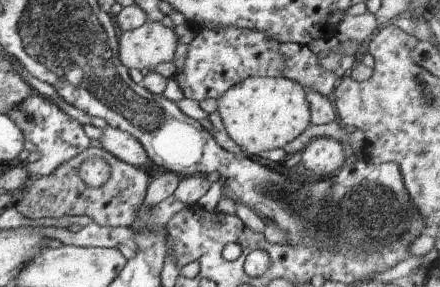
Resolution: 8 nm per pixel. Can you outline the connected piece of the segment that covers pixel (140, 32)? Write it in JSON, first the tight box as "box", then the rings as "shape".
{"box":[119,21,177,68],"shape":[[[147,21],[135,30],[123,32],[119,38],[119,58],[127,68],[155,68],[162,62],[171,62],[177,50],[177,34],[172,28],[165,27],[159,21]]]}

